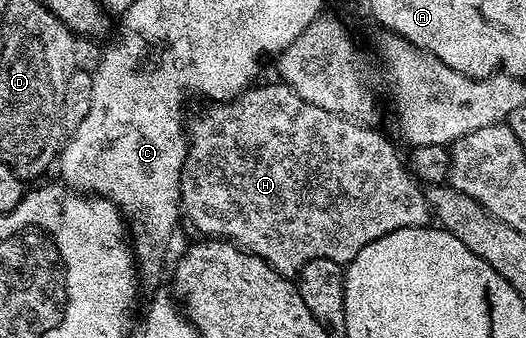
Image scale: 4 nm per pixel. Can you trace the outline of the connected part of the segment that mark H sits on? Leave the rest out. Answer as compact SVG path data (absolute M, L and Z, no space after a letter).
M256 84L234 97L232 101L220 101L212 104L211 109L203 113L200 121L190 122L187 134L187 154L181 171L181 191L179 200L182 212L197 228L211 239L231 241L241 249L265 259L280 273L282 277L294 278L305 263L313 259L333 259L340 263L352 261L373 239L381 239L381 235L389 235L398 229L422 229L432 220L431 208L427 206L426 192L420 182L409 172L408 166L395 154L395 145L387 137L378 133L378 128L359 125L347 117L339 117L335 113L325 111L321 107L313 107L301 95L297 95L287 85Z

